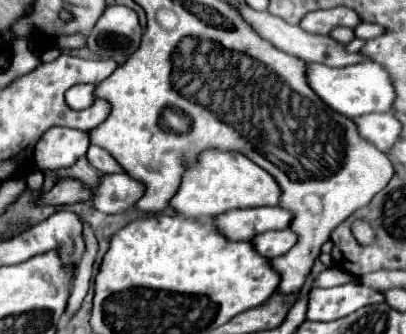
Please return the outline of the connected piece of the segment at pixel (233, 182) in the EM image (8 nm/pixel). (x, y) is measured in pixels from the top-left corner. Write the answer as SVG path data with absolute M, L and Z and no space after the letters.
M206 149L198 153L192 165L184 167L184 175L176 195L170 199L170 207L190 219L214 217L228 209L248 209L248 207L266 207L278 205L280 187L278 183L248 157L238 151L220 151Z

